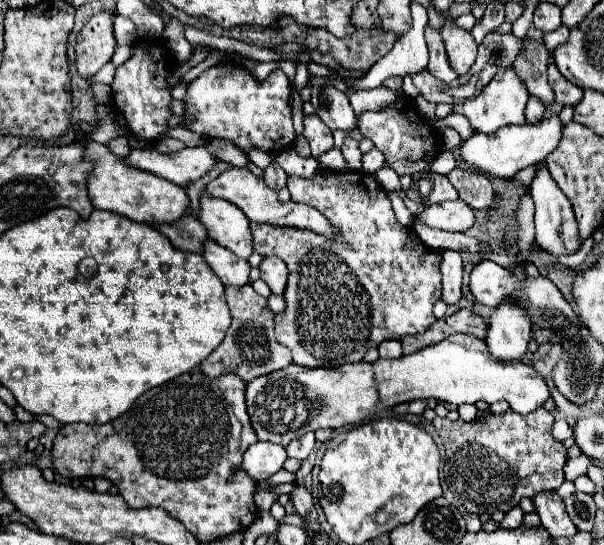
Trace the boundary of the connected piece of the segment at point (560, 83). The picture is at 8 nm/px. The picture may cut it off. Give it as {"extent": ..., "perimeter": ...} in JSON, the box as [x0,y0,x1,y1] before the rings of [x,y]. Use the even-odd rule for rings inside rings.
{"extent":[548,62,582,106],"perimeter":[[[550,62],[548,66],[548,82],[554,90],[554,102],[562,104],[562,106],[576,106],[578,100],[582,100],[582,88],[574,86],[572,82],[568,82],[566,78],[562,78],[558,66],[554,66],[554,62]]]}

